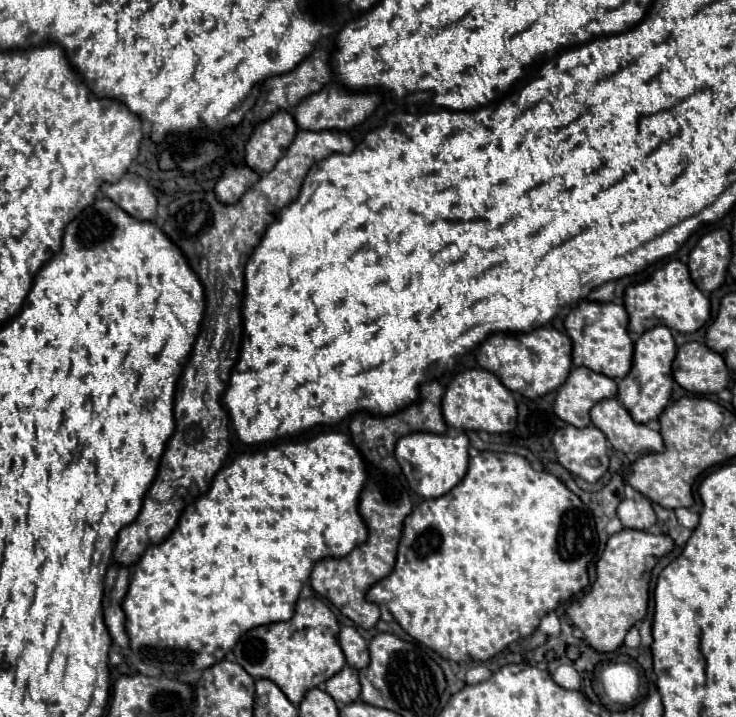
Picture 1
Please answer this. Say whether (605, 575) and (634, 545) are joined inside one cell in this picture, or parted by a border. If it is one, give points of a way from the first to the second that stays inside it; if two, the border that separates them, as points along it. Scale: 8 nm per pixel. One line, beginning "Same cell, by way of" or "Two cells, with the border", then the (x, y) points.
Same cell, by way of (604, 572), (627, 567)

